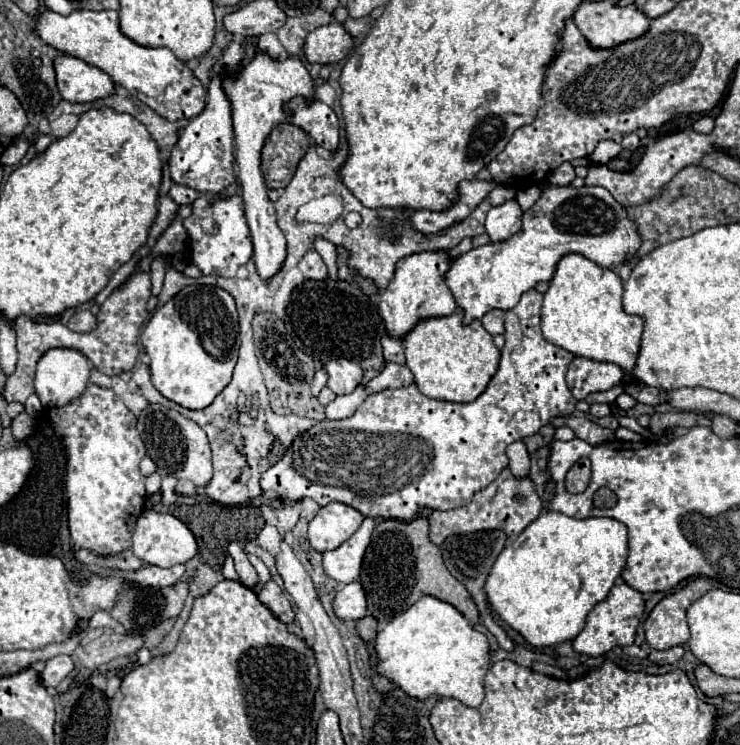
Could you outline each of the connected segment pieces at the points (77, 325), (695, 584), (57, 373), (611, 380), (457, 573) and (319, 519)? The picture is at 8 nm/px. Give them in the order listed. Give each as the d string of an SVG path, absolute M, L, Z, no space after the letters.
M78 310L74 312L74 316L68 322L68 328L74 332L92 332L96 328L96 316L90 310Z
M694 578L684 588L662 598L644 622L646 642L654 650L666 650L672 646L682 646L690 640L690 630L686 622L688 606L704 596L712 588L708 578Z
M72 348L46 350L36 366L36 394L42 406L48 406L48 408L64 406L66 402L78 398L90 382L90 370L92 370L90 360L78 350L72 350Z
M574 358L566 384L576 400L584 400L590 392L606 392L622 382L622 368L610 362L596 362L588 358Z
M490 530L490 532L472 532L472 534L462 534L462 536L450 536L444 544L442 544L442 556L444 556L444 564L448 568L448 572L466 586L466 590L472 594L474 598L474 604L480 612L480 618L484 622L484 626L496 636L498 644L502 650L506 652L512 652L514 650L514 642L506 636L506 632L494 622L490 610L488 610L488 604L486 604L486 598L484 598L484 592L482 592L482 584L494 564L494 560L498 558L498 554L504 550L506 546L506 540L508 536L502 532L502 530Z
M330 502L308 524L308 542L316 552L336 550L358 530L362 520L364 516L354 508Z

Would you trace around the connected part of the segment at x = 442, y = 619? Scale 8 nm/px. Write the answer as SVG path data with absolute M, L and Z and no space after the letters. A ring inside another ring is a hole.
M422 596L410 610L388 622L376 636L374 642L378 656L378 674L392 680L402 688L410 698L426 700L430 696L438 698L456 698L466 706L478 706L484 698L484 676L490 668L490 648L484 634L474 630L470 622L448 602L442 602L432 596Z

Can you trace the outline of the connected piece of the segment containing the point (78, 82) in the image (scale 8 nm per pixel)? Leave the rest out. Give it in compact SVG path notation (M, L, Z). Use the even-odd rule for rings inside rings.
M58 56L54 60L58 90L68 102L94 102L108 98L116 92L112 78L74 56Z

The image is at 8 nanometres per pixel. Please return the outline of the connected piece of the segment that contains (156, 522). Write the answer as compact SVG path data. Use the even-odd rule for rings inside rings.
M144 510L132 530L132 552L146 564L172 568L176 564L186 564L196 556L196 540L192 532L172 514L158 514L154 510Z

